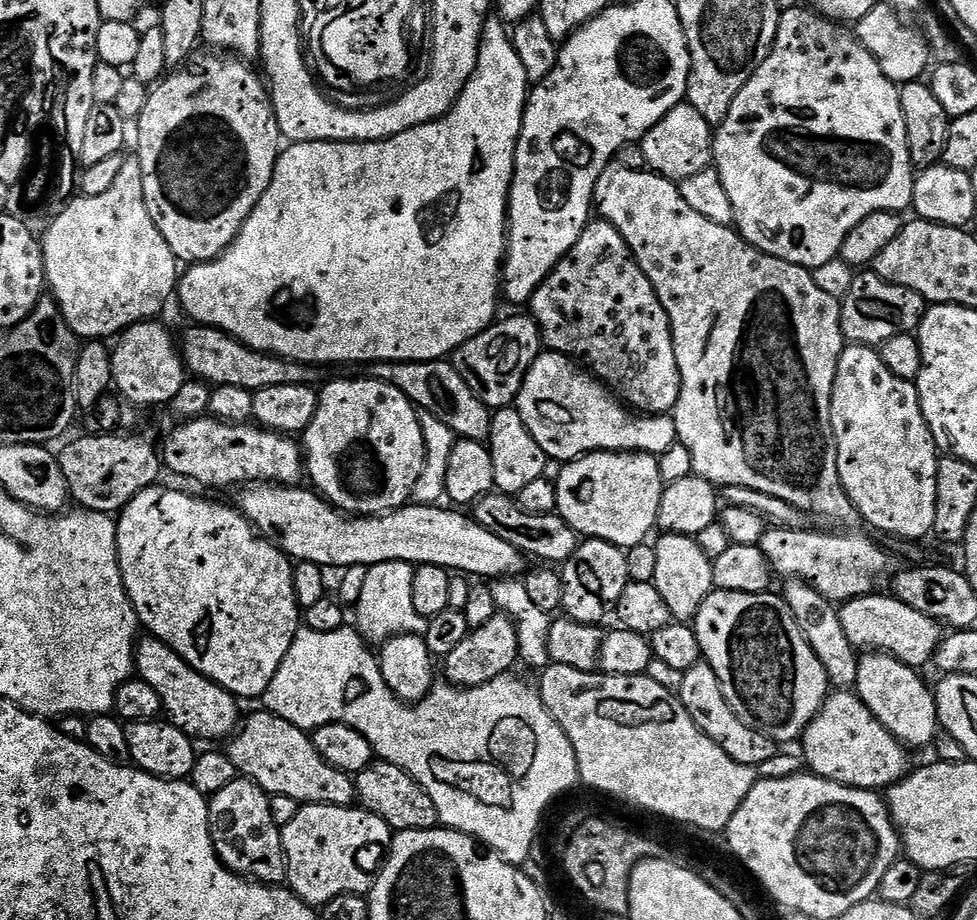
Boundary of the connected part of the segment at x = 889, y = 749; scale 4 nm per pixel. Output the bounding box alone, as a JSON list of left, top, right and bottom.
[802,690,910,790]

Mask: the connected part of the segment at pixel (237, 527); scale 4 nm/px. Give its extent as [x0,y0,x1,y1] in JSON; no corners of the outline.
[116,487,302,697]

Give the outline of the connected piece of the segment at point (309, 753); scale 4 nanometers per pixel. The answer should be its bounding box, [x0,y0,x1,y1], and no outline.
[226,710,358,808]

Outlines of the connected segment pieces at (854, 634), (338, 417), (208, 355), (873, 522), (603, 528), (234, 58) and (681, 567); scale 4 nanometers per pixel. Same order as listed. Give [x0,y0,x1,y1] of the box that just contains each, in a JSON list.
[[839,595,942,670],[302,378,426,516],[182,324,317,394],[830,343,938,541],[554,452,666,550],[138,50,282,265],[651,532,714,621]]

